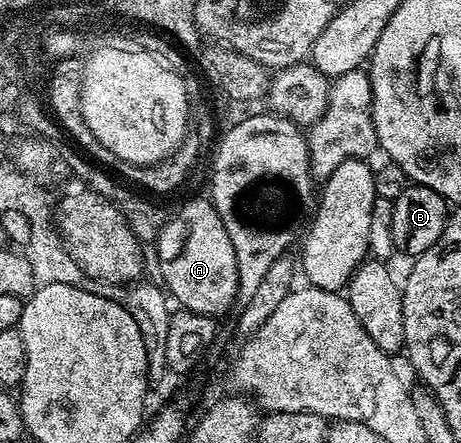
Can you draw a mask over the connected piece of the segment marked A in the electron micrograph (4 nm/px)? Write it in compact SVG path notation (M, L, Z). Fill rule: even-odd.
M209 197L194 198L178 215L171 217L161 229L156 239L158 246L158 270L170 289L169 297L178 301L177 305L184 310L197 314L219 316L226 309L233 307L237 300L236 252L232 252L232 240L224 232L224 224L216 212L214 203Z

